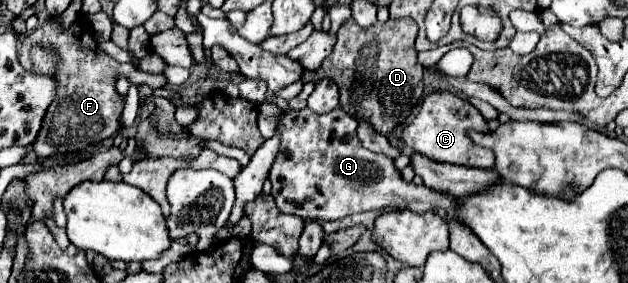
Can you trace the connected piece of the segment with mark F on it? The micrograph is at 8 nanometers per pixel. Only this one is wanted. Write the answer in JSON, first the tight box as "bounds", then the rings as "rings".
{"bounds":[19,16,134,158],"rings":[[[80,16],[78,20],[80,22],[76,22],[70,30],[64,32],[58,30],[54,24],[46,22],[44,26],[36,28],[30,36],[22,40],[22,48],[19,50],[19,61],[28,70],[32,68],[32,58],[30,58],[32,46],[50,46],[52,52],[58,56],[56,74],[54,74],[54,78],[58,78],[56,96],[42,120],[42,128],[36,136],[36,142],[32,144],[38,158],[84,150],[92,144],[110,138],[114,132],[120,130],[120,116],[126,100],[116,92],[116,76],[118,72],[132,74],[134,66],[120,64],[110,56],[106,56],[92,38],[94,30],[90,28],[88,22],[84,22],[86,18]]]}

